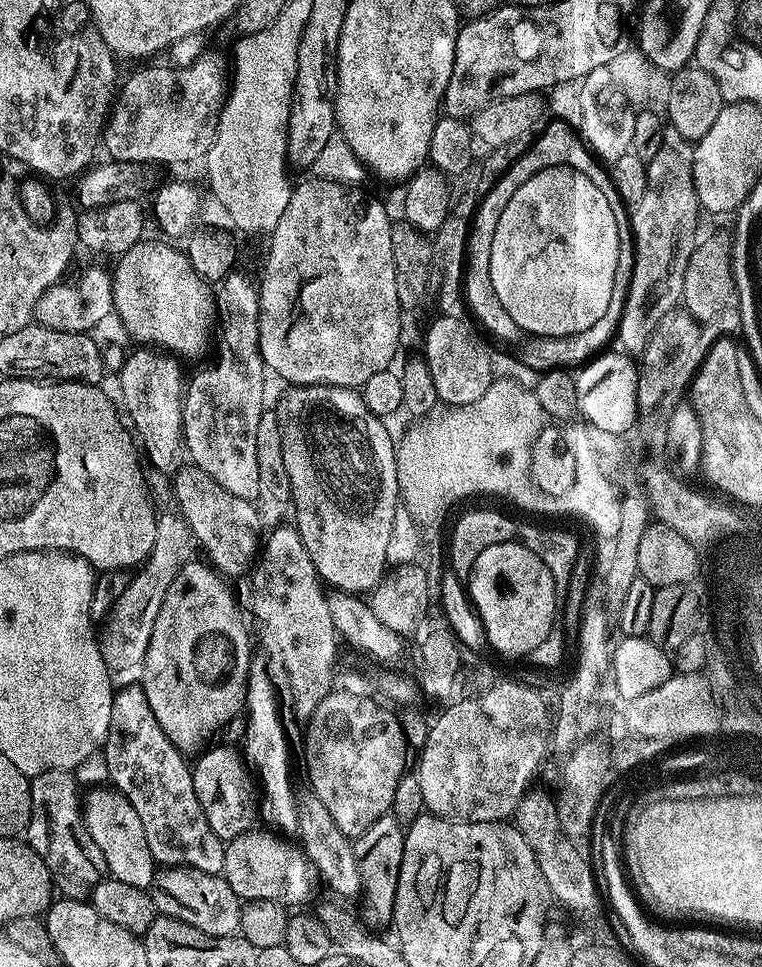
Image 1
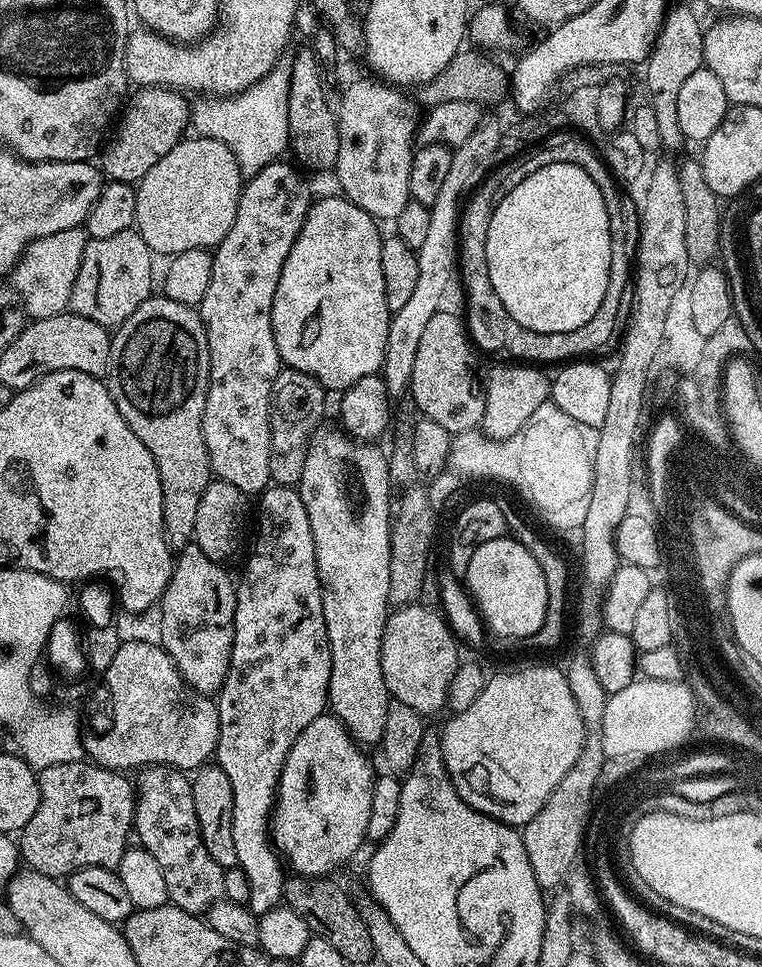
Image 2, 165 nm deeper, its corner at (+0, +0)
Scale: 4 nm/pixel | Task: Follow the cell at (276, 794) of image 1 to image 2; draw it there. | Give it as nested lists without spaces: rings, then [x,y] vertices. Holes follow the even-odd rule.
[[[269,486],[259,493],[258,500],[260,500],[260,517],[256,520],[256,541],[253,542],[252,549],[248,552],[248,561],[244,564],[244,573],[241,574],[240,580],[238,576],[235,581],[236,609],[234,610],[234,638],[232,639],[230,666],[224,684],[215,697],[218,722],[220,723],[220,737],[216,743],[214,760],[222,770],[226,770],[226,778],[230,778],[230,787],[234,789],[234,854],[238,854],[238,866],[246,874],[246,882],[250,886],[246,907],[254,915],[262,917],[270,910],[281,907],[284,898],[286,868],[270,835],[270,821],[276,806],[276,797],[280,786],[280,771],[290,754],[290,746],[294,746],[298,734],[302,734],[302,730],[306,730],[306,726],[310,726],[310,722],[314,722],[314,718],[325,715],[328,708],[328,683],[330,682],[330,670],[332,669],[332,655],[330,654],[326,622],[322,610],[320,579],[318,578],[316,555],[314,554],[314,534],[310,530],[310,518],[306,514],[306,506],[302,502],[299,491],[295,487]]]

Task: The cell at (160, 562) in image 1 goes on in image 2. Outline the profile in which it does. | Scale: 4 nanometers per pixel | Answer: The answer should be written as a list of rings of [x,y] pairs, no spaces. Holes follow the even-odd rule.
[[[153,294],[134,314],[120,324],[113,333],[111,362],[106,373],[108,391],[114,398],[122,418],[150,450],[162,482],[162,518],[168,545],[179,550],[194,537],[196,511],[205,489],[212,481],[209,451],[202,434],[202,414],[205,412],[205,394],[208,393],[210,350],[204,324],[195,307],[174,302],[163,294]]]

